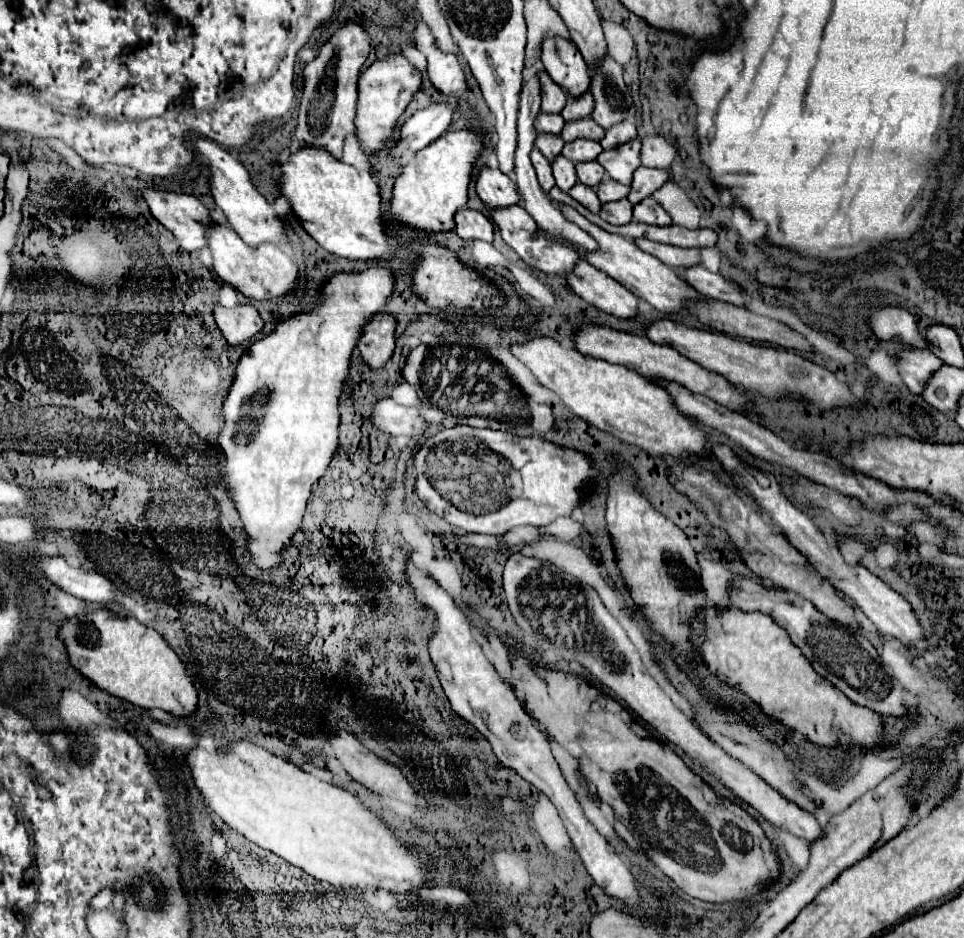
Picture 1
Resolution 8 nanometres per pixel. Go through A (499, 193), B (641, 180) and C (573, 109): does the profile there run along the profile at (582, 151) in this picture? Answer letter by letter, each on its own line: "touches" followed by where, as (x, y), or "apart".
A: apart
B: apart
C: apart

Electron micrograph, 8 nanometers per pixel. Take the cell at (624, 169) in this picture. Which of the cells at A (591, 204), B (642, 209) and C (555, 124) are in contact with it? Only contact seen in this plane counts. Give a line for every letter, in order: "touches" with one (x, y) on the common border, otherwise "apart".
A: apart
B: apart
C: apart

